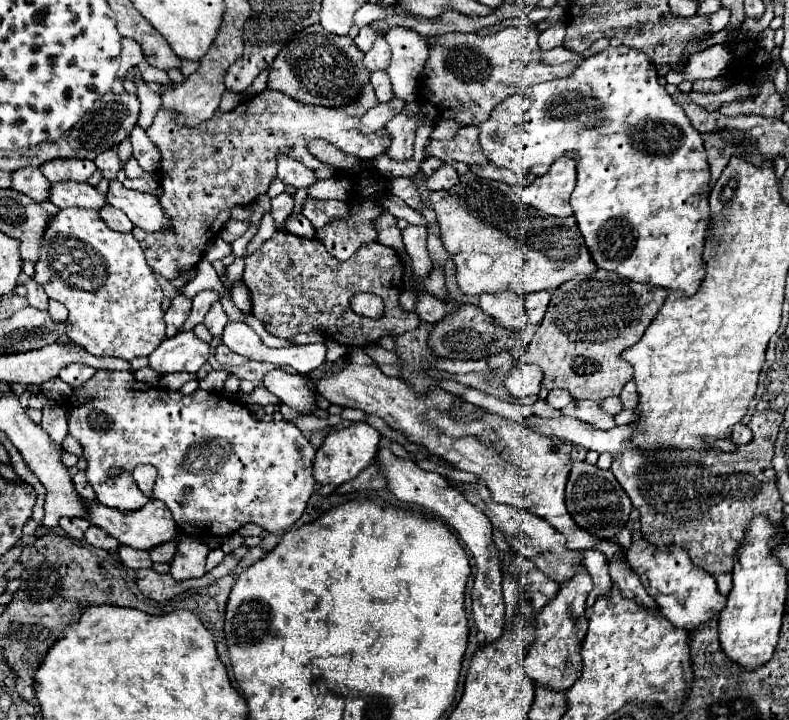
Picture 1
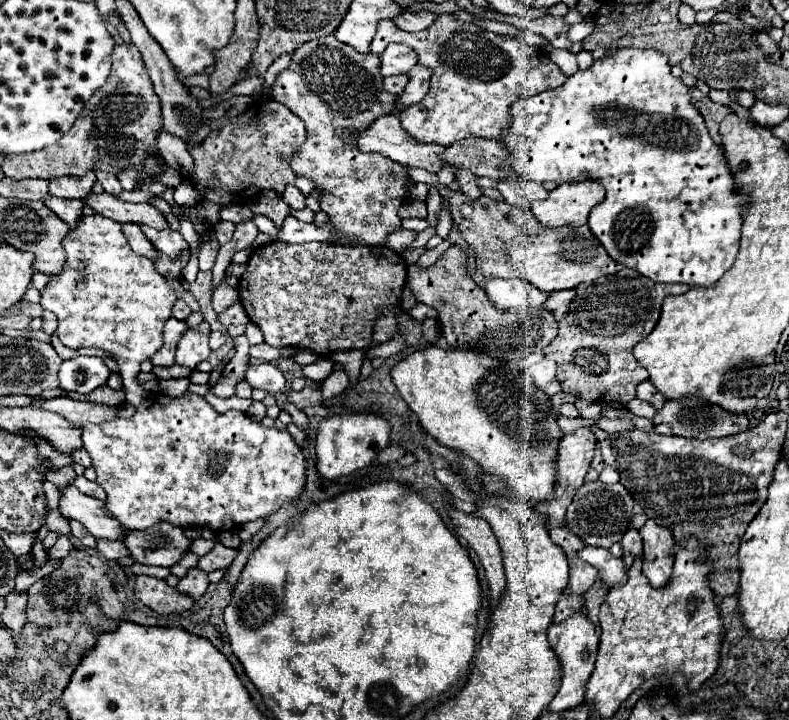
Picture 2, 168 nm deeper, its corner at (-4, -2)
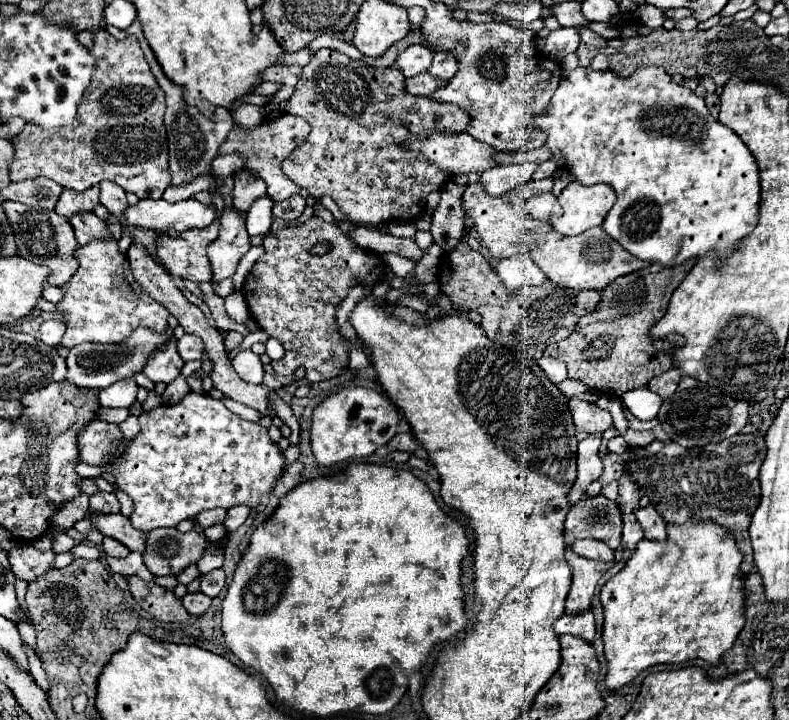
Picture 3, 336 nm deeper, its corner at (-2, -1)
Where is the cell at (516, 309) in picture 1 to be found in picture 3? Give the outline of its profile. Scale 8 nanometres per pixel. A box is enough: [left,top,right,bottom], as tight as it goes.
[495,254,547,290]

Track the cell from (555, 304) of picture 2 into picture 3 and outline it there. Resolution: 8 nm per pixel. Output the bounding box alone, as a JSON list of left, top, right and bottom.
[577,290,601,316]

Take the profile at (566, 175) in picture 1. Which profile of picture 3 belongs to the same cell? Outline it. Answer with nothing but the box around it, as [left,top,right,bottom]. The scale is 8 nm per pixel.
[551,182,615,236]

